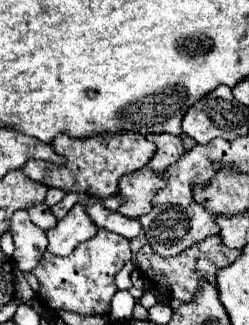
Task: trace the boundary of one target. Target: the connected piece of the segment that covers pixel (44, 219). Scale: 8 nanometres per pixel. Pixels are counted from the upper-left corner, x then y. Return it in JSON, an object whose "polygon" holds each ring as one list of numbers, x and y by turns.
{"polygon":[[40,204,40,208,30,208,28,214,30,214,32,222,34,222,38,228,42,228,44,232,52,230,52,228,56,226,56,222,58,222,58,220,52,216,52,212,48,210,48,206,42,206,42,204]]}

